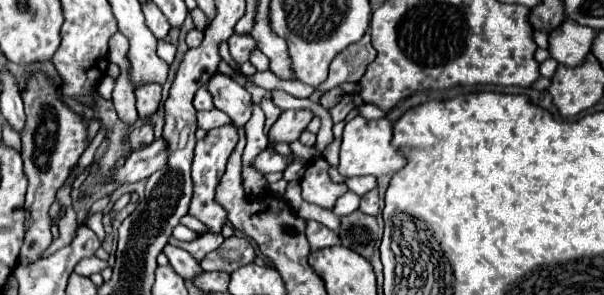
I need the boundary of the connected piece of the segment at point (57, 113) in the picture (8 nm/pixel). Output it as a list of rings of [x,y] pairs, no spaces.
[[[33,75],[29,79],[29,87],[23,93],[23,103],[25,103],[25,115],[27,115],[27,125],[21,133],[21,143],[23,143],[23,169],[29,179],[29,189],[25,197],[25,209],[27,209],[27,235],[25,243],[21,247],[21,257],[29,259],[29,263],[37,261],[43,257],[45,249],[51,245],[51,225],[53,219],[49,215],[49,209],[55,201],[57,189],[65,183],[69,177],[71,167],[77,163],[81,153],[85,151],[85,131],[87,125],[71,113],[59,99],[59,89],[53,89],[49,81],[43,75]]]

